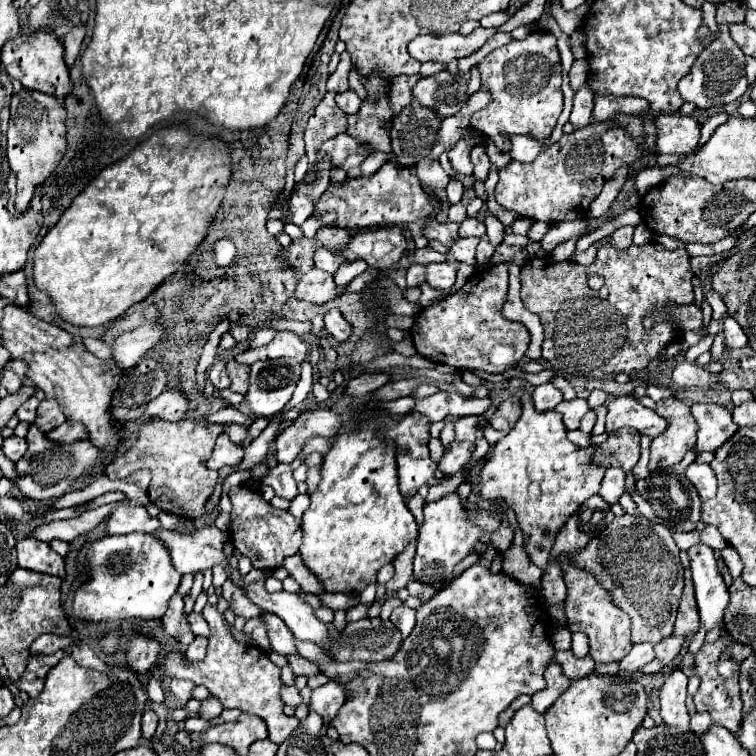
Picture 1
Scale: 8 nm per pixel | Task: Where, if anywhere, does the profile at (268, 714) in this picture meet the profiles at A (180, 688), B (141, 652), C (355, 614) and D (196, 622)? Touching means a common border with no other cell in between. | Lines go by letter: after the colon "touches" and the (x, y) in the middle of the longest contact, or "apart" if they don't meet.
A: touches (183, 678)
B: touches (155, 666)
C: apart
D: touches (208, 624)

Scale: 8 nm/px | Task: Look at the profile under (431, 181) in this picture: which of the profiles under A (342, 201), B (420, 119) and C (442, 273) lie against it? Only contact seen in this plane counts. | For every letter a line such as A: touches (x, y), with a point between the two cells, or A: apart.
A: touches (419, 181)
B: touches (419, 160)
C: apart

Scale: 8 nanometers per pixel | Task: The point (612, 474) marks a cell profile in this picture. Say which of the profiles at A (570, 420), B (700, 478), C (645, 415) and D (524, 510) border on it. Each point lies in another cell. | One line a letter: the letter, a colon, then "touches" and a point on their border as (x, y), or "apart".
A: apart
B: apart
C: apart
D: touches (601, 481)

